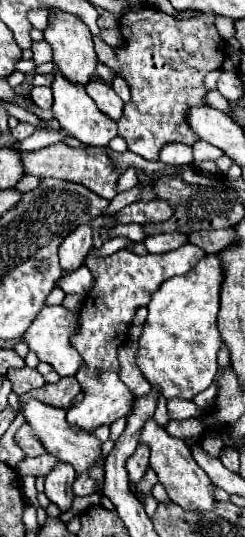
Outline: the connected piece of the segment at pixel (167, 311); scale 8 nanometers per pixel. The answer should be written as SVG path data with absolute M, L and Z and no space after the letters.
M203 255L189 273L163 281L151 295L147 305L149 315L139 339L137 363L145 379L157 387L165 399L193 399L213 383L217 353L221 349L217 331L221 283L223 267L219 255Z

